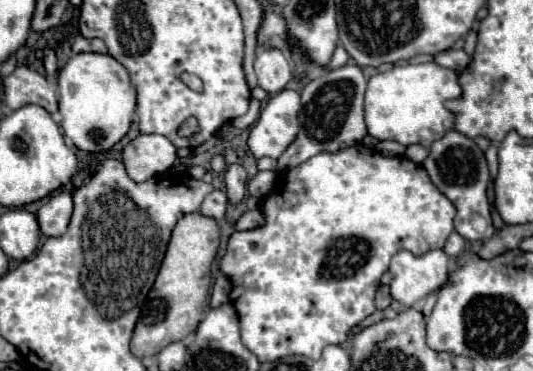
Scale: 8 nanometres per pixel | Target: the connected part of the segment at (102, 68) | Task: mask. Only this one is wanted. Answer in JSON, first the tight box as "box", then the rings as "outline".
{"box":[58,54,137,152],"outline":[[[77,54],[58,73],[58,106],[63,122],[63,132],[73,140],[73,144],[83,152],[107,152],[111,150],[127,132],[133,122],[137,94],[129,80],[127,70],[109,54]]]}

